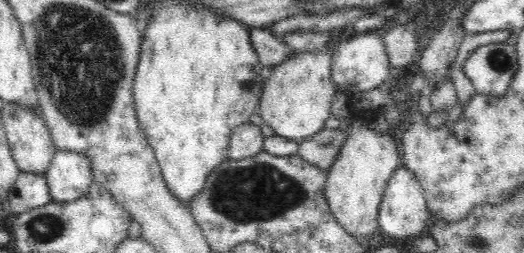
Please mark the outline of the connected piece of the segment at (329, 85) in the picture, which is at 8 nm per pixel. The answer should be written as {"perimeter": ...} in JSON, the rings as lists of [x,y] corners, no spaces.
{"perimeter":[[[330,47],[318,53],[296,52],[288,61],[271,69],[272,75],[263,83],[258,105],[263,123],[271,127],[274,135],[301,144],[325,127],[325,122],[332,115],[331,102],[335,95],[331,75],[333,53]]]}

